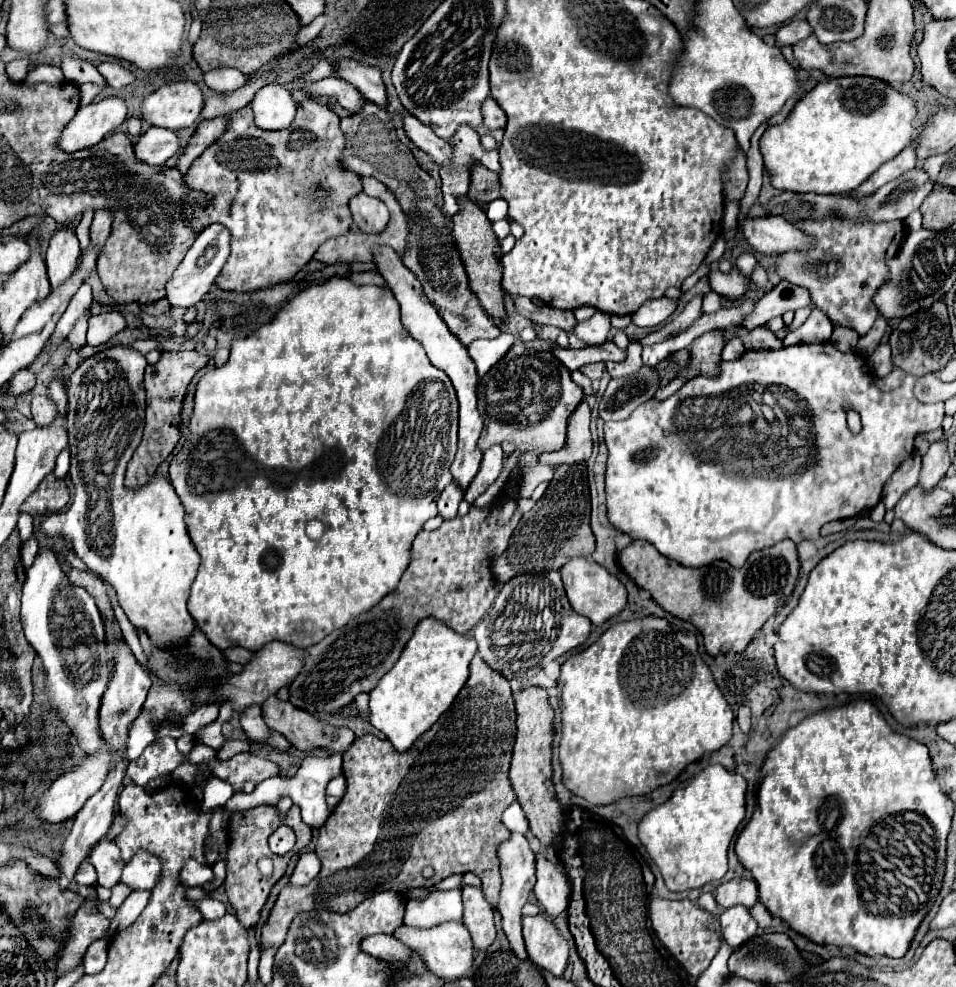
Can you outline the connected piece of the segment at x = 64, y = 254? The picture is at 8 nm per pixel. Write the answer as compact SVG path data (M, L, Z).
M61 227L51 235L49 249L45 253L51 287L57 287L71 275L73 267L77 267L79 253L81 253L79 241L71 227Z

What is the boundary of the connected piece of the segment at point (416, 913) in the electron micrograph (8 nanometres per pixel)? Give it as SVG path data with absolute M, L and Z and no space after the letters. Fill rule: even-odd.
M431 889L425 899L409 899L405 911L405 925L411 927L433 927L445 921L461 921L463 903L461 891L435 891Z

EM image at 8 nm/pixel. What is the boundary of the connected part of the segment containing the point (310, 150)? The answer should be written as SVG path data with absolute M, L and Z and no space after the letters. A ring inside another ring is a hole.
M315 99L301 101L293 123L281 131L261 131L255 127L249 107L229 115L225 133L191 163L185 175L189 191L207 193L213 199L207 205L201 205L201 209L195 209L195 203L189 201L181 207L181 215L185 215L191 229L203 231L213 223L221 223L231 233L229 259L215 279L219 289L241 293L289 281L311 261L321 243L351 229L353 217L347 203L361 191L361 181L355 173L341 169L343 147L345 137L339 129L339 117L329 105Z

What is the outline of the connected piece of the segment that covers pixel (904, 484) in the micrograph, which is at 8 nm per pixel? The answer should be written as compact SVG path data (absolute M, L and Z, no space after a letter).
M909 457L901 463L901 467L897 467L897 471L889 477L889 483L885 483L883 489L883 503L887 509L893 509L899 497L917 483L919 469L921 469L921 457Z

